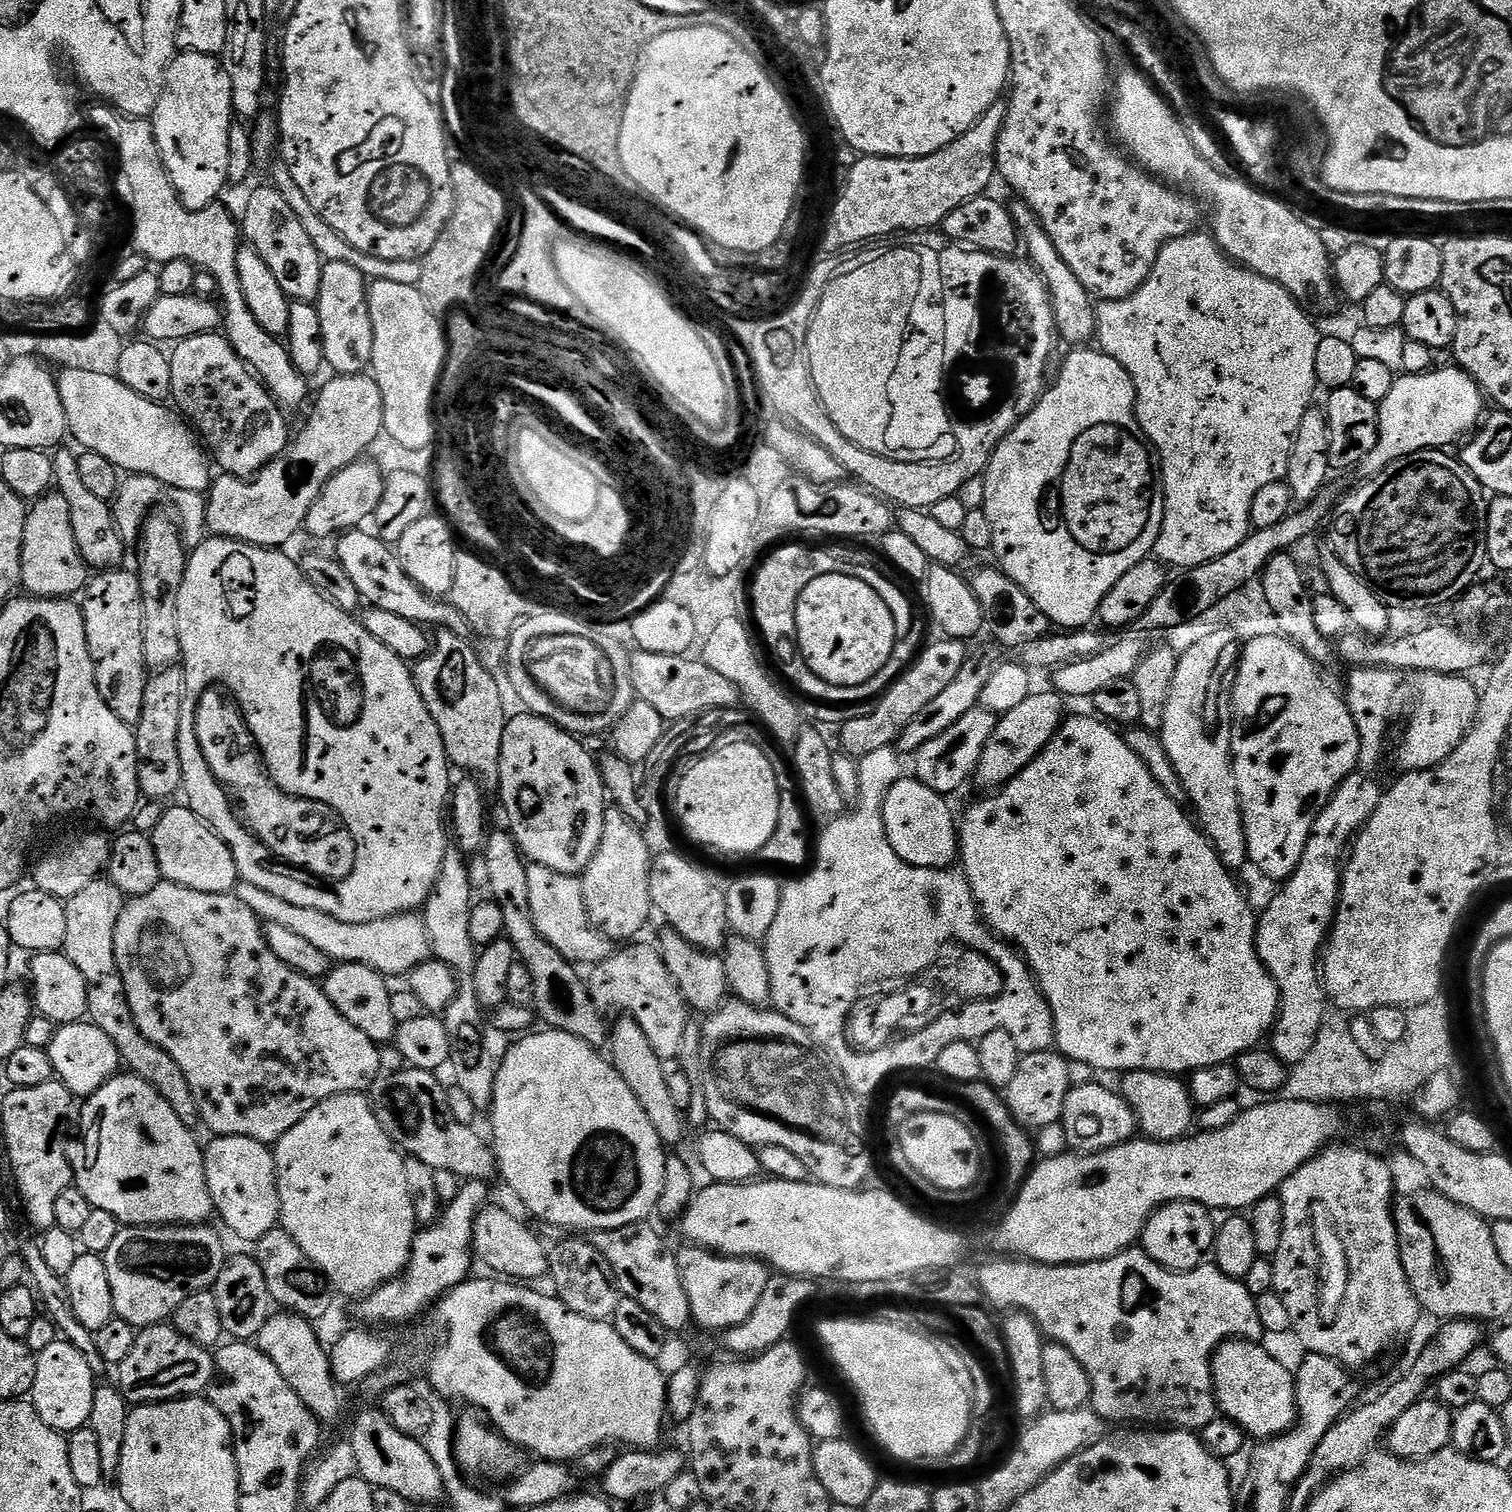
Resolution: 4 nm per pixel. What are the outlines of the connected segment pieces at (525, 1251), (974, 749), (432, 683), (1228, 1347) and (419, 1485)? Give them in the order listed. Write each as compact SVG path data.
M489 1206L481 1208L480 1213L472 1224L472 1252L475 1259L480 1260L488 1268L493 1268L493 1273L504 1278L511 1278L516 1282L536 1282L540 1275L549 1271L549 1249L515 1216L504 1208Z
M977 706L970 710L970 714L962 714L954 726L942 730L938 738L930 738L926 746L922 746L914 754L916 760L915 779L922 781L930 790L951 794L956 792L964 783L971 781L976 774L976 763L982 758L982 750L994 734L994 726L998 719L997 713L987 712L986 709Z
M441 631L435 637L427 654L415 661L414 675L416 685L442 734L444 749L448 755L449 765L458 767L469 777L475 778L485 790L496 790L500 787L500 759L502 758L502 734L506 723L504 700L500 697L500 684L492 677L492 672L480 661L480 656L467 643L463 636L452 632Z
M1227 1340L1225 1344L1217 1348L1215 1354L1212 1356L1212 1391L1216 1394L1216 1402L1219 1411L1223 1413L1227 1419L1233 1420L1243 1432L1249 1437L1256 1436L1257 1441L1271 1440L1274 1436L1281 1436L1283 1432L1288 1431L1293 1424L1296 1423L1296 1398L1295 1398L1295 1382L1293 1380L1294 1373L1282 1366L1281 1363L1274 1361L1266 1350L1261 1347L1259 1343L1251 1340Z
M379 1407L364 1408L353 1418L350 1443L354 1446L354 1455L358 1462L359 1479L365 1480L366 1483L372 1485L373 1489L385 1488L386 1490L394 1490L394 1494L402 1494L402 1498L406 1498L414 1506L436 1504L439 1500L443 1501L445 1499L438 1467L427 1454L424 1446L420 1444L419 1440L410 1438L406 1434L402 1434L402 1430L395 1428L387 1414Z

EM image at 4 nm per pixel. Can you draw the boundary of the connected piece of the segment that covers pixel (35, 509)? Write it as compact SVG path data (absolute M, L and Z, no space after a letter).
M59 490L49 491L28 508L26 534L22 534L20 582L23 591L45 598L72 598L83 593L89 579L88 563L82 558L74 538L70 505Z

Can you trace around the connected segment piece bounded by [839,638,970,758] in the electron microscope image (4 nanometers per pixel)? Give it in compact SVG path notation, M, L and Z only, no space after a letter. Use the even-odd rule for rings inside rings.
M939 639L917 658L916 665L909 672L902 673L900 680L893 682L892 689L873 706L872 712L856 716L841 726L839 747L843 751L859 758L874 750L893 747L906 726L914 722L914 714L919 714L929 702L938 698L938 694L942 694L942 690L946 690L946 686L950 686L950 682L954 682L958 670L962 670L964 659L970 655L969 649L964 649L967 648L965 641Z

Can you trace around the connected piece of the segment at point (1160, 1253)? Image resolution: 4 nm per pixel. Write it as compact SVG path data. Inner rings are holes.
M1189 1200L1164 1205L1144 1225L1143 1251L1147 1252L1153 1262L1164 1268L1171 1268L1173 1272L1188 1272L1200 1267L1211 1253L1212 1241L1216 1239L1217 1225L1214 1220L1212 1224L1212 1216L1213 1213L1203 1204Z

